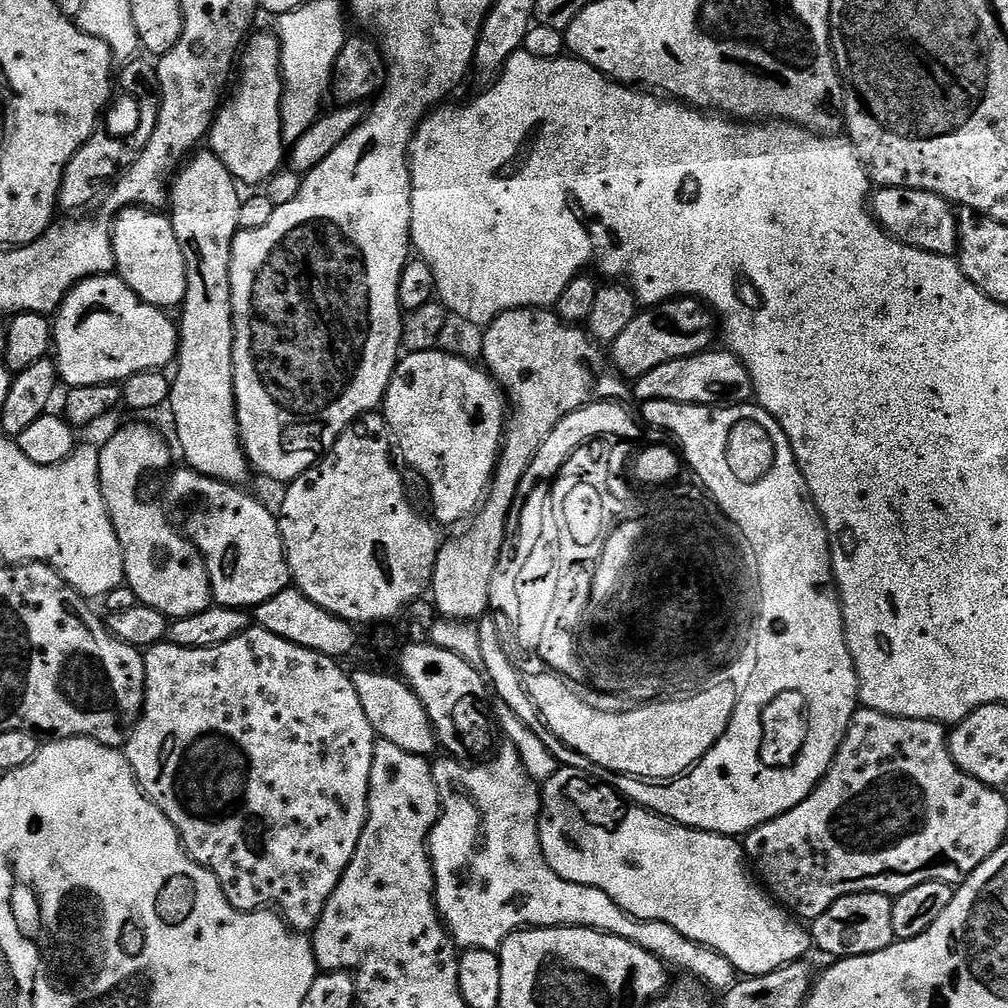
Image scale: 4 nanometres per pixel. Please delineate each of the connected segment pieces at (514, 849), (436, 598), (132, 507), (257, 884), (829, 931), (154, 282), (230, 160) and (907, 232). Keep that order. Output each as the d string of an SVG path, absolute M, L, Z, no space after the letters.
M504 714L501 720L499 717L498 728L504 731L505 738L513 745L506 745L500 753L497 751L493 764L476 762L471 768L468 765L471 763L456 758L443 758L432 764L432 777L440 795L440 817L428 836L428 855L432 858L432 873L436 879L436 910L453 941L464 950L477 948L496 952L509 934L519 932L521 928L593 928L642 946L642 950L654 954L673 969L681 968L684 971L681 973L700 981L713 993L727 992L738 979L730 958L686 938L686 934L678 934L678 930L674 930L674 926L666 926L666 922L634 918L622 910L610 894L594 886L570 882L552 869L540 845L538 821L542 792L538 784L528 777L528 772L537 782L546 781L556 772L556 759L550 750L546 750L546 746L542 746L538 734L522 722L522 718Z
M511 308L509 312L494 318L483 331L482 364L492 379L500 385L510 405L510 415L506 420L504 442L500 445L500 459L496 462L496 472L492 476L492 483L488 485L488 494L484 497L483 505L471 517L467 525L469 528L461 534L460 540L445 539L441 543L430 585L430 597L436 603L439 615L445 620L463 622L476 622L483 612L489 611L490 578L494 578L494 566L498 566L498 554L502 554L508 511L512 508L526 470L530 470L530 462L534 462L534 454L538 454L538 446L546 442L546 434L550 434L550 430L554 430L554 426L558 426L558 422L562 422L566 414L574 414L574 410L582 406L599 400L628 402L634 396L629 381L610 367L605 349L581 325L567 324L555 311L546 308Z
M128 424L125 428L118 429L105 444L101 443L99 449L100 489L122 550L126 586L134 590L139 603L158 610L163 616L168 617L169 621L190 618L194 614L202 614L202 610L213 607L212 583L208 577L208 567L204 565L204 557L191 540L181 535L169 513L159 503L143 504L140 501L140 483L143 482L144 476L162 471L172 460L167 442L154 429L147 428L144 424Z
M262 626L247 628L238 634L238 638L230 638L230 642L222 642L222 646L206 650L190 650L167 642L155 644L144 652L144 711L140 713L140 721L132 729L126 745L128 765L140 789L158 806L158 810L162 810L162 814L166 814L188 857L215 874L230 906L239 912L273 908L284 917L285 924L293 932L301 934L309 931L308 916L319 918L322 910L326 910L326 902L350 866L368 821L370 770L378 737L366 718L366 710L362 710L362 702L358 702L358 690L354 690L351 675L347 671L344 673L340 667L330 657L306 650L286 638L278 638L278 634L270 634L270 630Z
M859 892L838 898L826 914L811 921L810 935L813 945L821 948L828 958L846 956L865 956L878 950L886 950L895 944L893 897L883 896L877 892Z
M121 208L112 221L115 271L147 304L165 310L179 309L186 298L186 258L174 234L171 219L163 211Z
M271 31L258 32L239 53L236 93L219 105L206 137L207 143L212 143L209 144L210 151L219 158L222 166L226 166L226 170L230 170L232 179L241 185L260 184L270 179L286 160L286 141L280 117L280 100L284 96L280 41Z
M877 187L870 196L870 211L880 227L903 244L939 256L957 255L960 247L960 222L957 209L946 198L926 190Z

